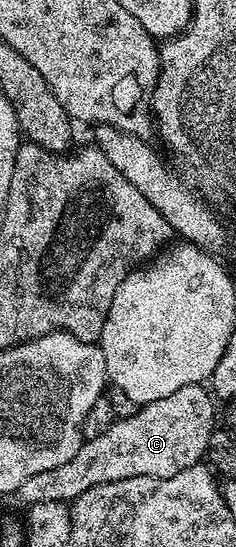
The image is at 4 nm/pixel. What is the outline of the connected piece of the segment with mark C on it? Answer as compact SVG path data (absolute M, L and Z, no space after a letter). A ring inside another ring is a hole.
M189 385L172 391L172 395L164 399L156 399L156 403L138 407L130 418L115 420L104 435L96 435L91 441L83 440L80 451L76 451L68 463L24 479L16 494L17 500L22 500L26 507L53 501L73 503L84 491L100 483L133 477L171 477L199 464L206 456L208 439L216 428L214 405L216 401L209 388Z

